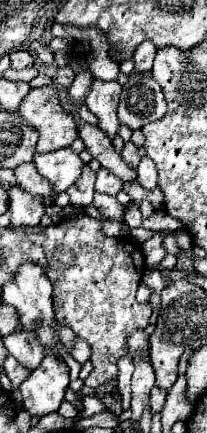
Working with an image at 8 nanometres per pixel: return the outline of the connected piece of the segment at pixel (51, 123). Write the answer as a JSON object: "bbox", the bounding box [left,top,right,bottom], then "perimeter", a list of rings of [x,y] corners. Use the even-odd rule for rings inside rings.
{"bbox":[19,85,77,153],"perimeter":[[[57,85],[31,89],[19,107],[19,115],[39,133],[37,153],[69,147],[77,139],[73,117],[59,103]]]}

